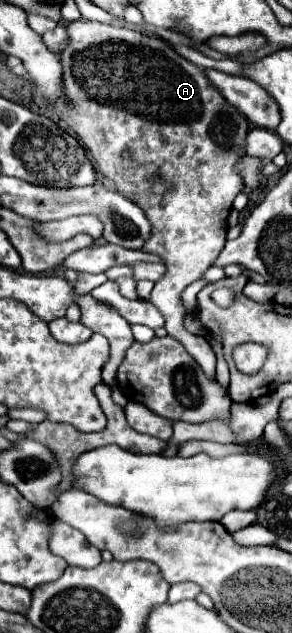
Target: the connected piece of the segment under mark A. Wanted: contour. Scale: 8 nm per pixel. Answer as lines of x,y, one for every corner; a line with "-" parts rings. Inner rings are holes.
87,19
67,23
67,33
69,43
61,51
63,97
67,105
59,107
57,113
71,125
81,145
87,149
95,169
117,189
119,195
143,207
151,223
151,235
143,245
143,253
157,255
167,267
167,275
155,283
149,301
163,313
167,333
175,337
201,365
205,375
213,379
215,353
205,337
193,335
183,327
187,311
183,307
181,293
187,285
203,277
225,247
231,203
243,191
243,179
235,171
235,165
243,157
241,147
249,131
249,121
205,79
203,69
179,57
157,37
-
155,175
159,175
159,179
167,179
167,183
175,183
175,187
167,191
167,195
155,195
155,191
151,191
151,179
155,179

